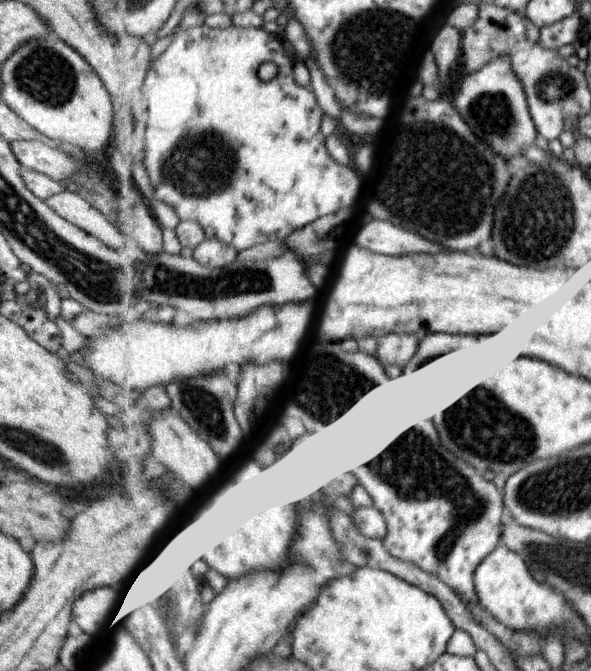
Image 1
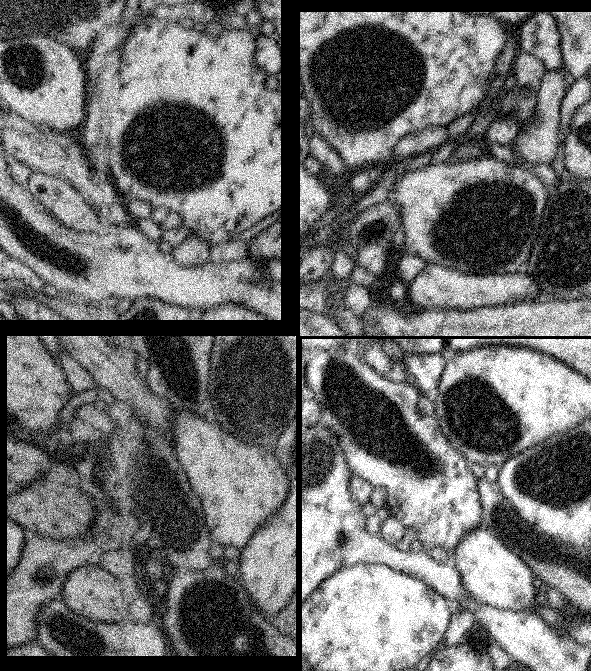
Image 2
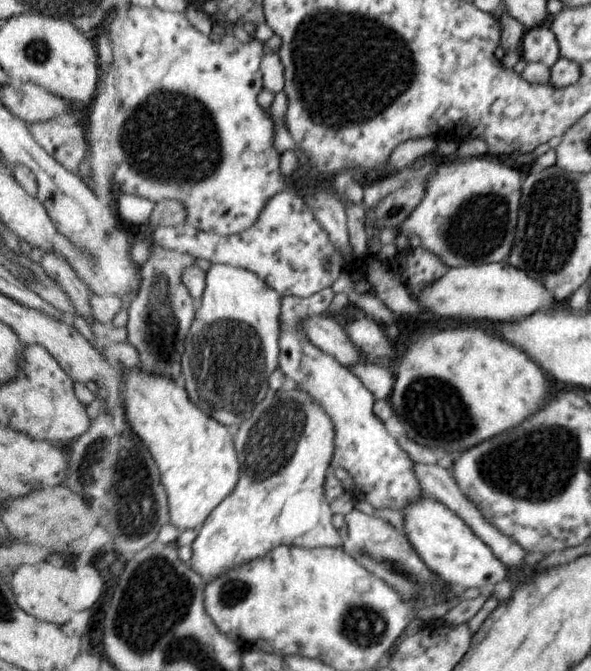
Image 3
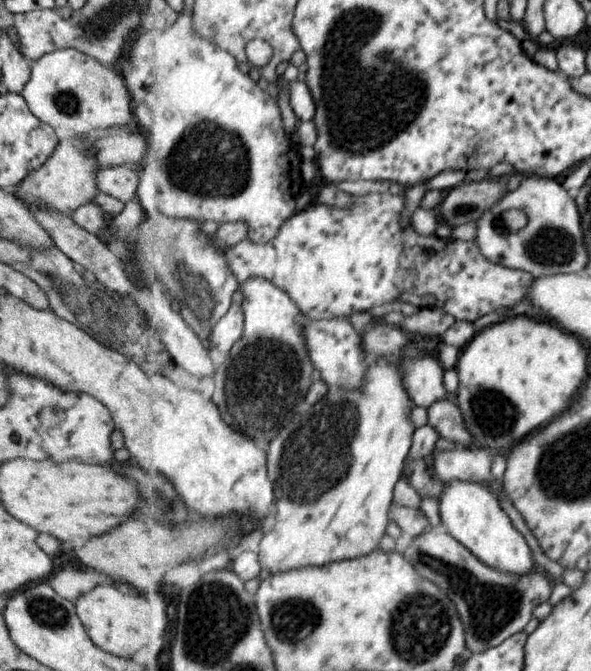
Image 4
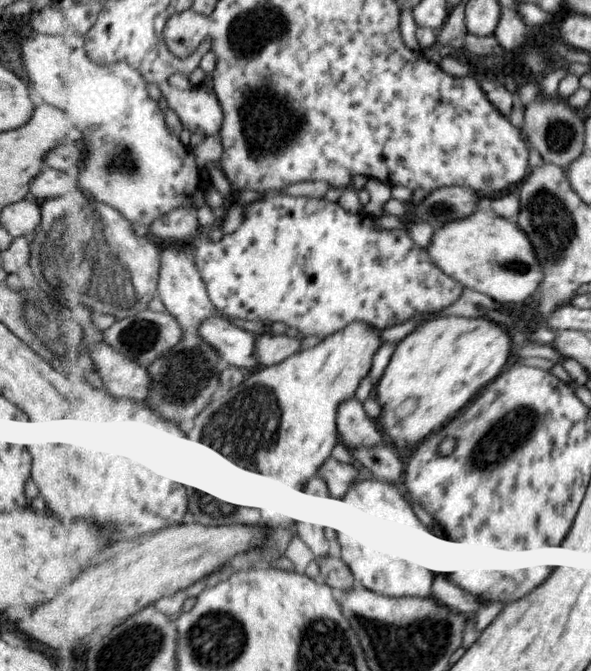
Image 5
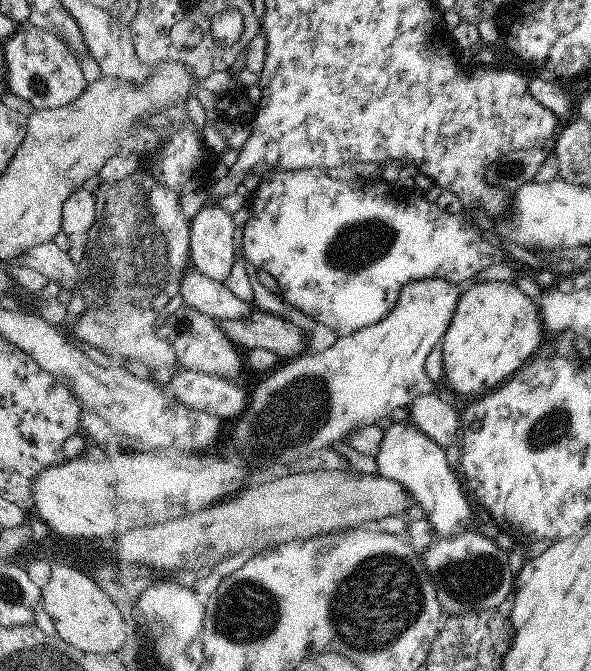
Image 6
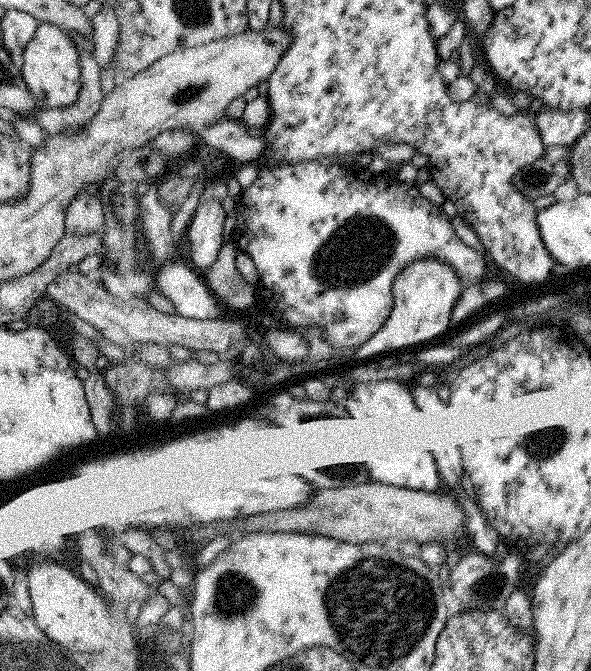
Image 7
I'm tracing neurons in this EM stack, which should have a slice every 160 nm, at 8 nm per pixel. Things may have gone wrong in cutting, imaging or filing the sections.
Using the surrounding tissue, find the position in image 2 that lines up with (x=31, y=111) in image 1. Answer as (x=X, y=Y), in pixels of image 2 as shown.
(x=9, y=95)

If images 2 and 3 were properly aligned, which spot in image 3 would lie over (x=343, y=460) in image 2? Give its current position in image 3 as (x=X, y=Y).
(x=310, y=446)

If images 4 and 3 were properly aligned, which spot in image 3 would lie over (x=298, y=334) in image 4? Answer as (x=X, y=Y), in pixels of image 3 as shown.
(x=251, y=312)

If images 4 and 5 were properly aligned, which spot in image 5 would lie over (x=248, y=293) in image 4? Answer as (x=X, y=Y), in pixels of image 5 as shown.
(x=179, y=296)

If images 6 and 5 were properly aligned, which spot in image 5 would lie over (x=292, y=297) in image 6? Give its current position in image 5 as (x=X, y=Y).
(x=254, y=315)

